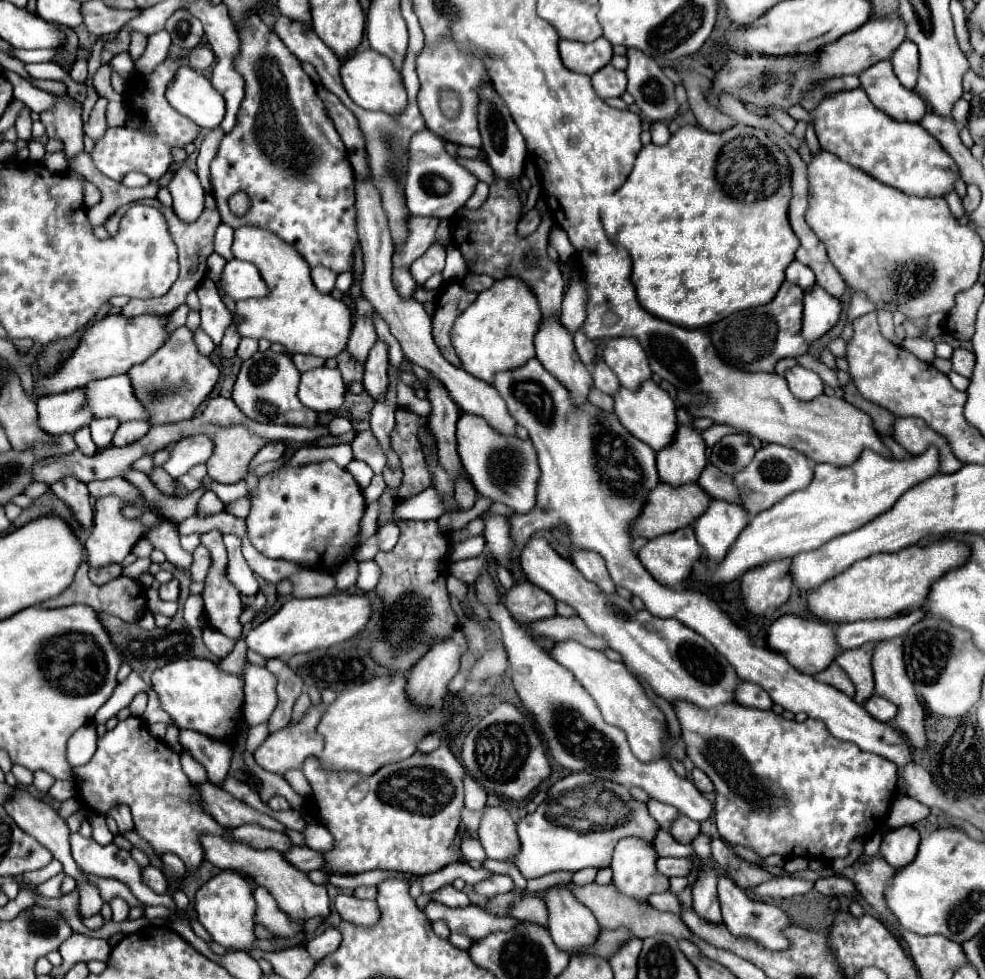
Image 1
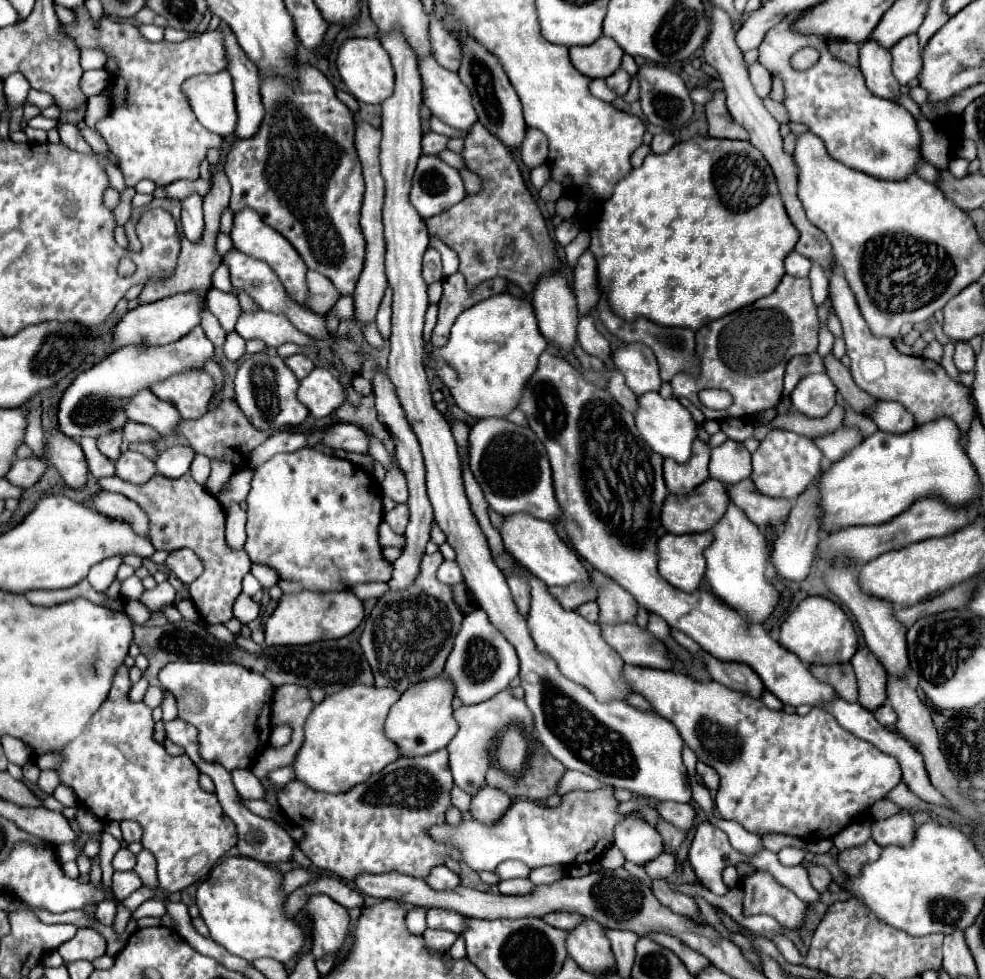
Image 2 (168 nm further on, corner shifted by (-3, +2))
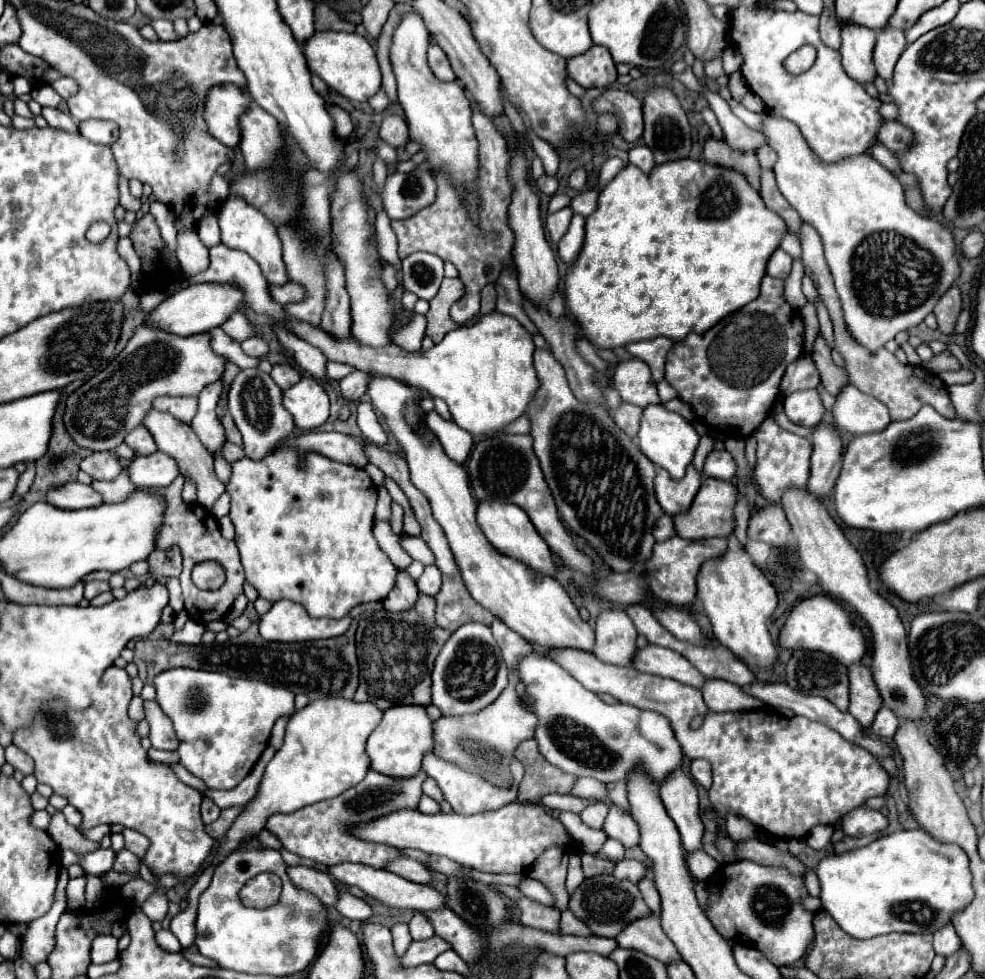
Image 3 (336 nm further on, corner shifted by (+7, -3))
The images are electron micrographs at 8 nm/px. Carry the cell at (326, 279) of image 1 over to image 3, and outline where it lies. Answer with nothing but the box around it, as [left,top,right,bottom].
[268,283,306,305]

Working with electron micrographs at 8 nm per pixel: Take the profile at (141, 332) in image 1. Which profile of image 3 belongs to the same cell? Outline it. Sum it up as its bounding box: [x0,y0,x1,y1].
[146,283,244,335]

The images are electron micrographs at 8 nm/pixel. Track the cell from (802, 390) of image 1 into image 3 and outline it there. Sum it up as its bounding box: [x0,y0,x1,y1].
[784,389,824,427]

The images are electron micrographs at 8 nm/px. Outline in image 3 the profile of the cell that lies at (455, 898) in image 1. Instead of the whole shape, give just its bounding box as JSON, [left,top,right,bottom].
[386,857,430,885]

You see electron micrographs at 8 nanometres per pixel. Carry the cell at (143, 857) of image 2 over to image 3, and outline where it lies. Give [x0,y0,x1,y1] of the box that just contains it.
[112,849,140,873]

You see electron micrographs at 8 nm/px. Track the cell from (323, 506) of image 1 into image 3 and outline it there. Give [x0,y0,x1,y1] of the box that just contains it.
[226,447,398,619]

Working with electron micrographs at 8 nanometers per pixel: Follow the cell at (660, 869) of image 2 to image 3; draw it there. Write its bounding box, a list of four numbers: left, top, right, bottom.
[610,859,644,883]

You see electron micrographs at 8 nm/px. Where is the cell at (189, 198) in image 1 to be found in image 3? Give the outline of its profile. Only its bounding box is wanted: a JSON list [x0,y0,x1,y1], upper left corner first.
[176,233,208,277]

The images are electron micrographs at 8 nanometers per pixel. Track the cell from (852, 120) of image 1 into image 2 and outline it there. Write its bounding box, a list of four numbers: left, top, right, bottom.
[758,12,922,180]

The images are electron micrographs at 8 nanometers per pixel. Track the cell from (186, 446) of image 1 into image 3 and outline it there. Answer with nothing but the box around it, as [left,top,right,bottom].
[126,451,178,489]

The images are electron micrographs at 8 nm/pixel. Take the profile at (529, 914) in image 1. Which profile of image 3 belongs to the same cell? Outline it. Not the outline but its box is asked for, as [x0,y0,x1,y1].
[560,909,592,937]

